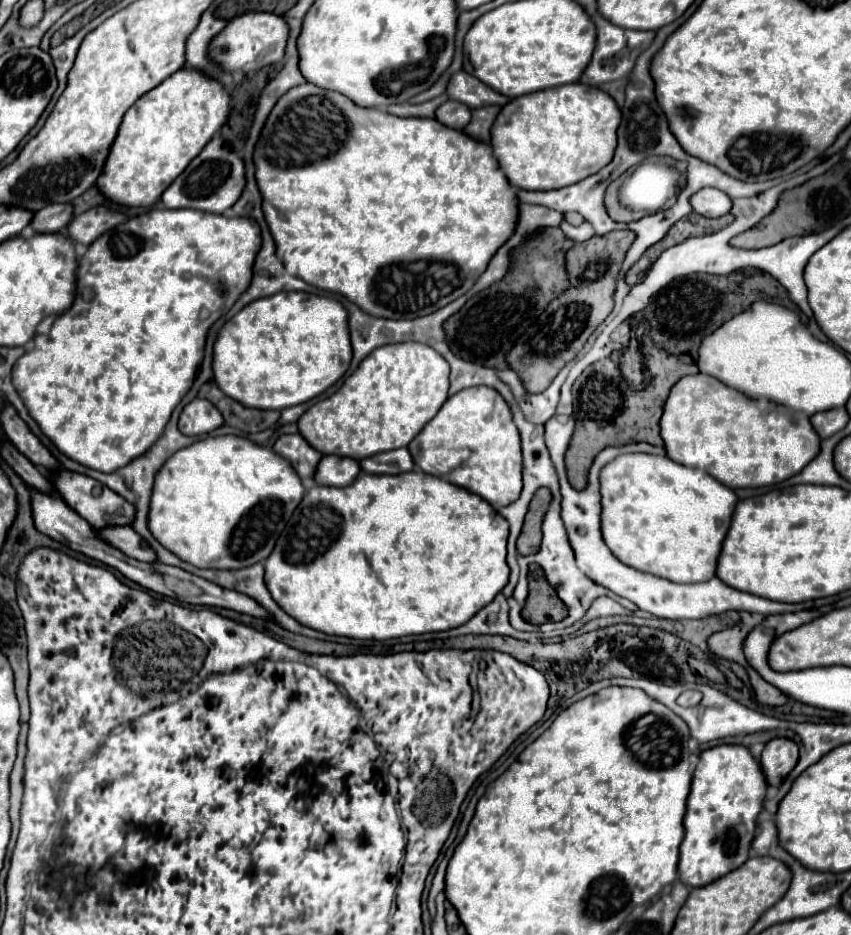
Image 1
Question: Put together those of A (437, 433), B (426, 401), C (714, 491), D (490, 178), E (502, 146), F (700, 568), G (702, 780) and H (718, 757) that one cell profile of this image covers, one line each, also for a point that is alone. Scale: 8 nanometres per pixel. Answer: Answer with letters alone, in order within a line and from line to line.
A
B
C F
D
E
G H

